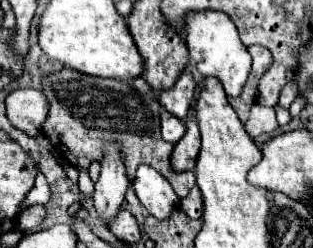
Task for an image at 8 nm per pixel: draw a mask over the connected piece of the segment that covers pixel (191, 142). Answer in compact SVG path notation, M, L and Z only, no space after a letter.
M191 111L187 121L187 131L185 137L175 145L173 155L171 155L171 169L173 171L189 171L195 167L197 155L199 155L199 127L195 121L195 113Z

